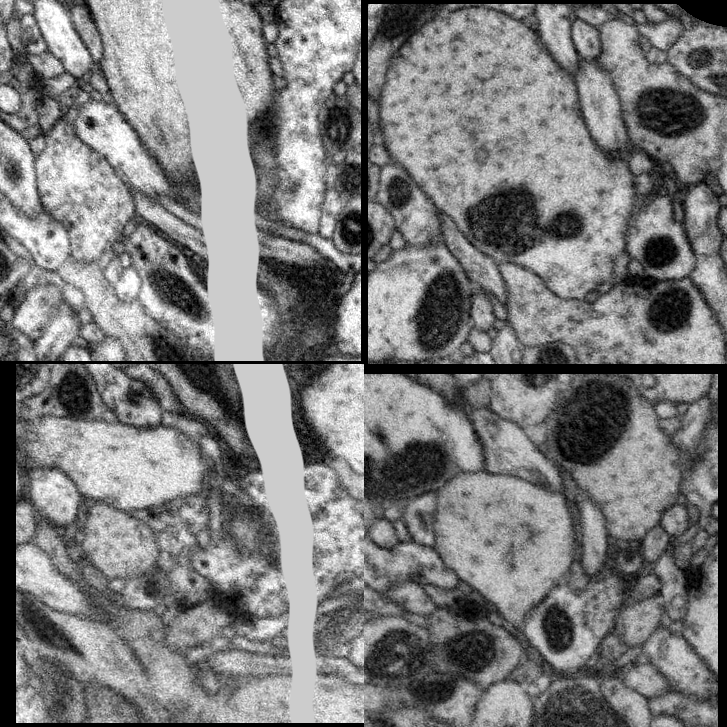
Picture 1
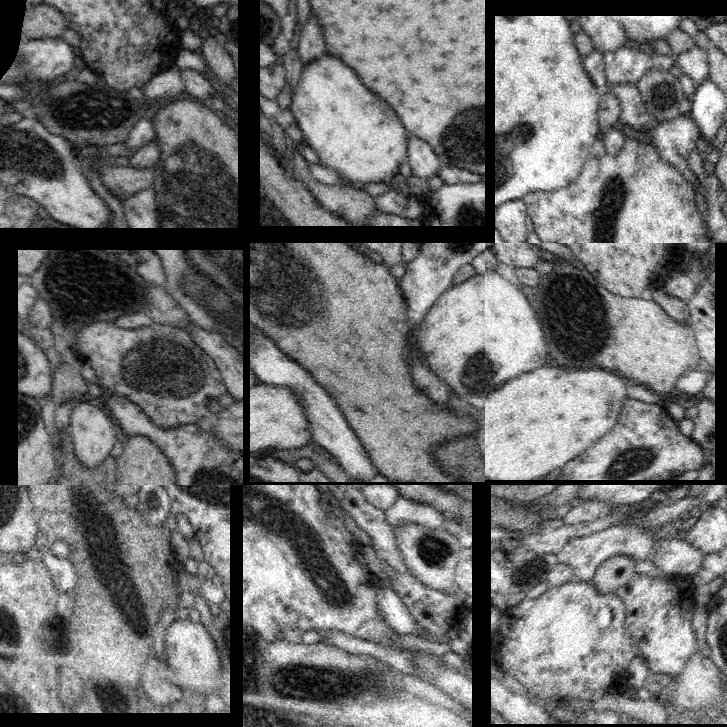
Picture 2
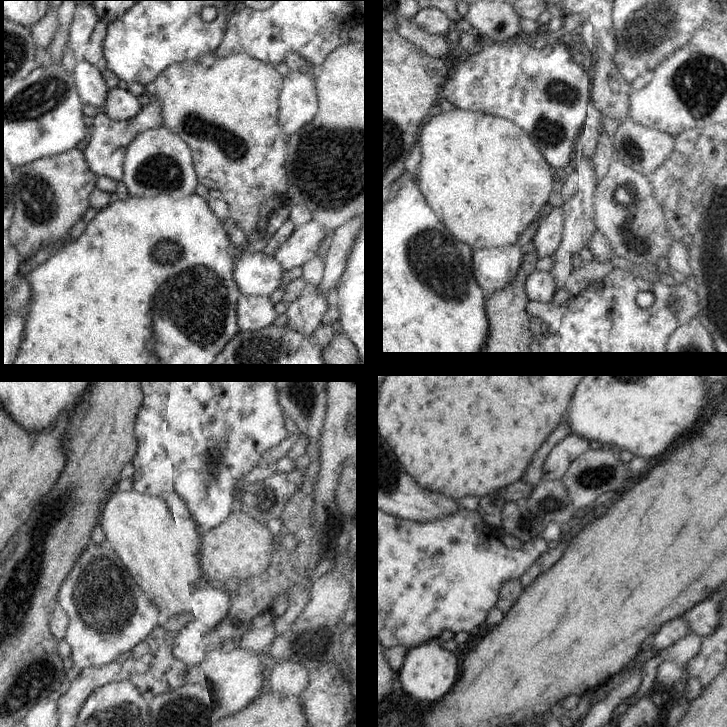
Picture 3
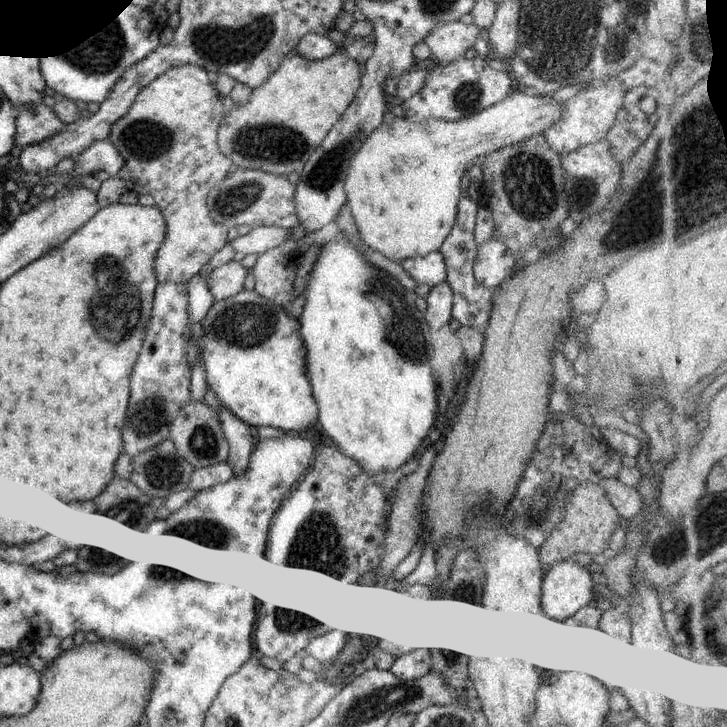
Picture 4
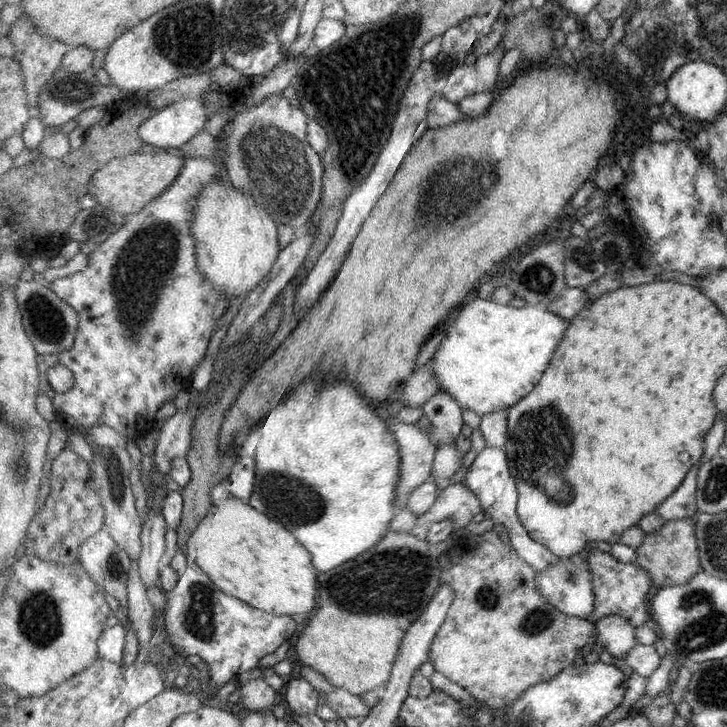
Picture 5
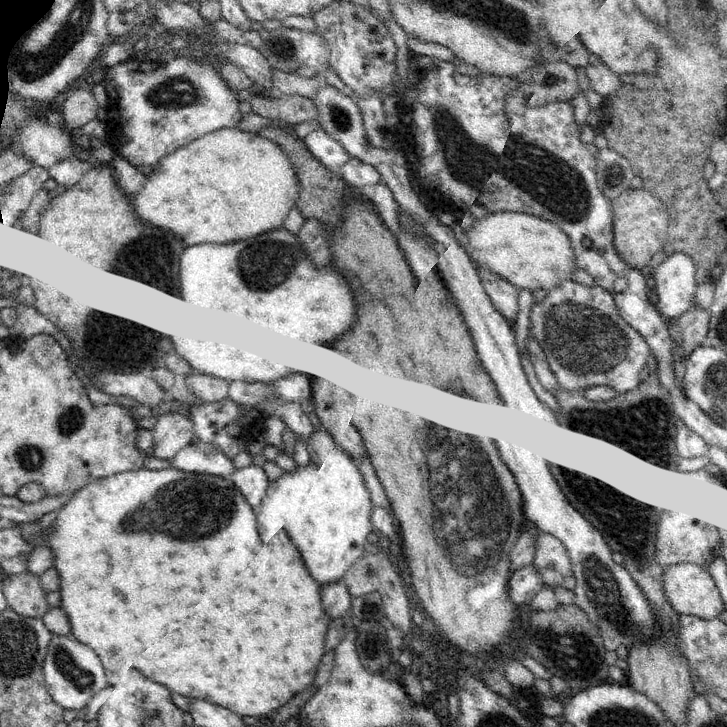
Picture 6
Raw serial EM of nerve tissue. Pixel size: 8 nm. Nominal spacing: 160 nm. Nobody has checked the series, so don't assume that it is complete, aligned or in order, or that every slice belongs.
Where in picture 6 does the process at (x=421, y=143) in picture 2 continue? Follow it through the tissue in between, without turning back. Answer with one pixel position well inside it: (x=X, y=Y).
(x=251, y=480)

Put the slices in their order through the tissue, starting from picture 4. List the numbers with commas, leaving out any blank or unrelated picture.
4, 1, 3, 5, 6, 2

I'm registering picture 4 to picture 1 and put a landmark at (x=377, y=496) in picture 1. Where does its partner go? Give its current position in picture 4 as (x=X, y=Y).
(x=411, y=309)

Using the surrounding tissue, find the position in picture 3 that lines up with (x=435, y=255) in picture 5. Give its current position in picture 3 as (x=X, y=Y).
(x=677, y=495)

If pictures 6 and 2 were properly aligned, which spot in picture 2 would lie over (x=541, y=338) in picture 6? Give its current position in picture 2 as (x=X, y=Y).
(x=206, y=363)

